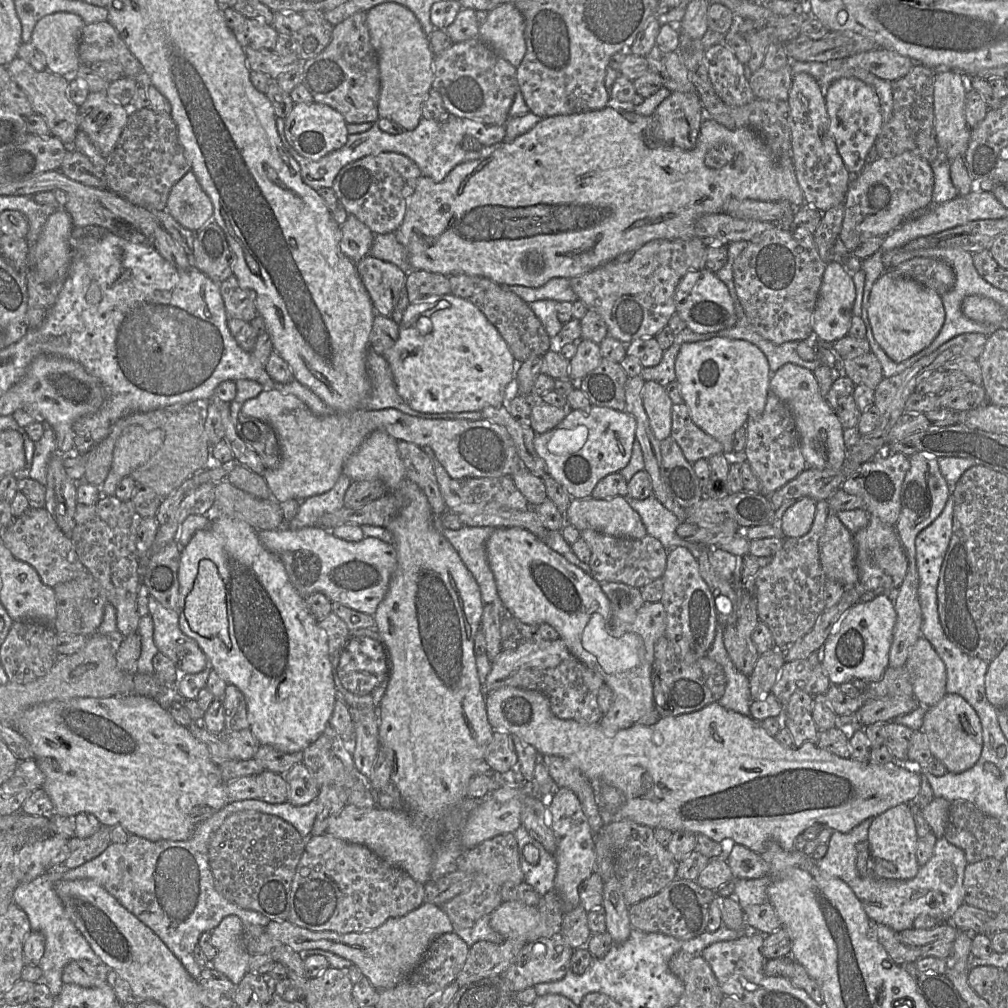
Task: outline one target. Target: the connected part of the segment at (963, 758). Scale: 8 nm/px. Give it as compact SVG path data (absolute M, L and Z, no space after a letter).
M948 694L931 706L923 717L920 730L928 741L933 757L940 760L947 772L961 773L975 765L982 750L982 728L971 705L958 694Z

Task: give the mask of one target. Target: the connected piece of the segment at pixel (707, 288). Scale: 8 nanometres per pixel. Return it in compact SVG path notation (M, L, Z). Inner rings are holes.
M707 268L689 270L679 281L675 290L676 313L687 328L698 334L717 332L733 326L737 315L733 299L726 284L716 273Z

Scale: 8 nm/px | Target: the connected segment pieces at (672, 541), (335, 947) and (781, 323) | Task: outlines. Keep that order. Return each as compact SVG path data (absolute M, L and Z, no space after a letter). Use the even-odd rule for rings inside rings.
M653 494L643 500L629 496L624 498L639 514L647 535L658 539L667 551L678 546L685 547L696 559L702 553L702 549L707 548L680 538L676 534L676 528L680 524L678 518L668 511Z
M425 902L402 917L389 918L381 926L361 933L317 932L299 927L289 920L271 920L265 929L273 938L296 952L322 949L351 961L378 991L392 988L405 980L422 962L434 939L454 931L446 912L435 904Z
M774 226L748 242L733 264L737 296L752 328L774 344L806 340L812 333L812 316L816 307L827 262L821 259L813 234L796 238L787 227Z

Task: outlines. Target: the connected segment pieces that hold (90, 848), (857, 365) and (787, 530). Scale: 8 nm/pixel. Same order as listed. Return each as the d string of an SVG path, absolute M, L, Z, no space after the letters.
M101 824L99 829L90 837L79 838L74 836L69 839L70 854L63 863L65 868L77 868L99 856L112 843L110 831L110 827Z
M870 351L854 359L844 359L844 369L855 385L863 384L876 390L884 378L882 366L877 357Z
M808 497L795 501L782 516L780 526L785 538L800 537L811 528L816 513L816 502Z

